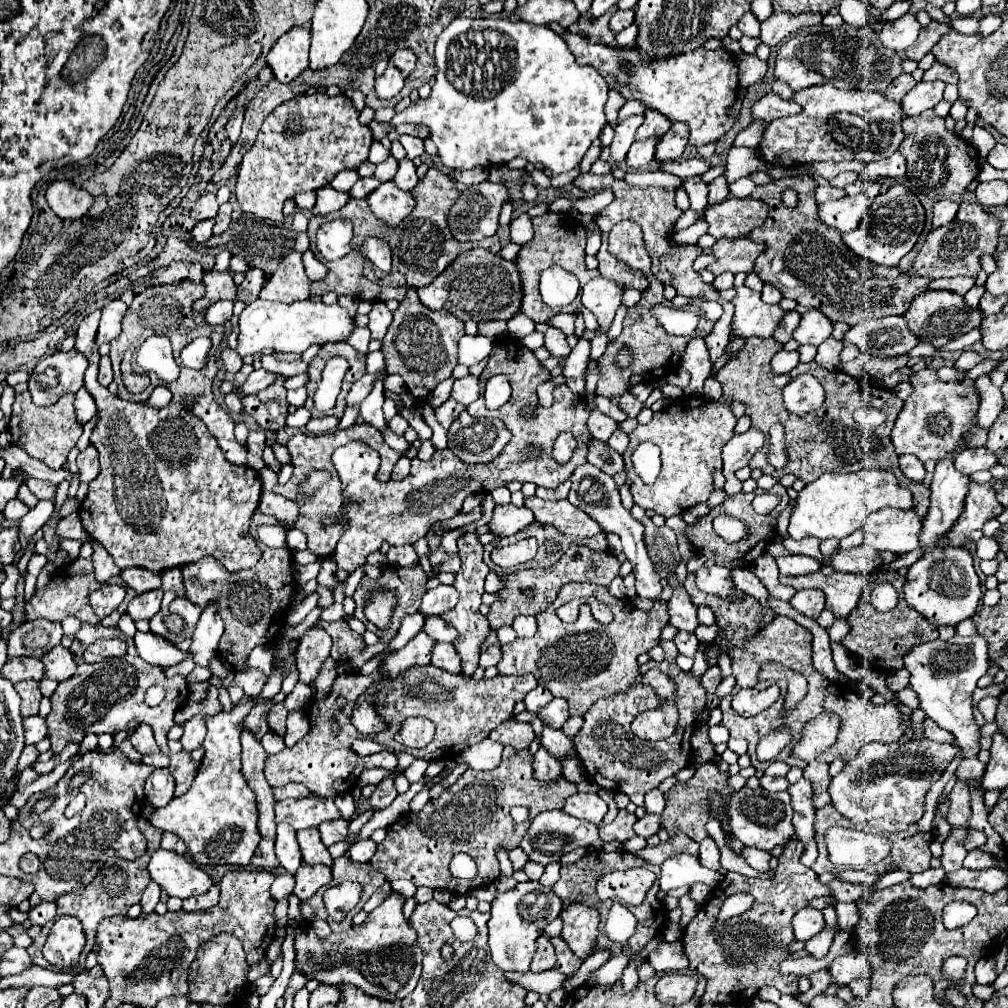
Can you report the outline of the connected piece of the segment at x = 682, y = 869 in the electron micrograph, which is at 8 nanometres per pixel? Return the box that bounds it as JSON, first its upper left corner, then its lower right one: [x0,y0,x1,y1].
[659,854,723,890]

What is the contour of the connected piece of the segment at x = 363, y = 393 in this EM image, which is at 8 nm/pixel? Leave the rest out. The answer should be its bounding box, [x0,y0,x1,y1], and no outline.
[347,374,375,406]

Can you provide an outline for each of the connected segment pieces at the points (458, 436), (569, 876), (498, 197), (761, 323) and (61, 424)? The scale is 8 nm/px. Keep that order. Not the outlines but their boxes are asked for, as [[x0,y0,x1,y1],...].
[[449,410,511,464],[553,850,641,918],[447,180,509,242],[731,286,785,338],[7,390,83,470]]

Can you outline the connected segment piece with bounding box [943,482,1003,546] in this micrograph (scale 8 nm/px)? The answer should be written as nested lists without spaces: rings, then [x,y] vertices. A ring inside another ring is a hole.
[[[973,482],[969,486],[969,494],[965,498],[963,514],[951,526],[951,530],[947,532],[943,542],[951,544],[951,546],[963,546],[969,532],[979,530],[983,526],[983,522],[1001,514],[1001,510],[1003,510],[1003,506],[995,498],[993,484],[991,482],[989,484],[975,484]]]

